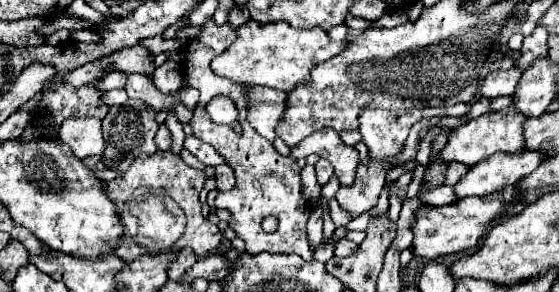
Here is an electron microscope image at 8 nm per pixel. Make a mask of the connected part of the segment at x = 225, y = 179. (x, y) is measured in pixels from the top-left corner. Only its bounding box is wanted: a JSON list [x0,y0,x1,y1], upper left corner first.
[215,164,235,192]

